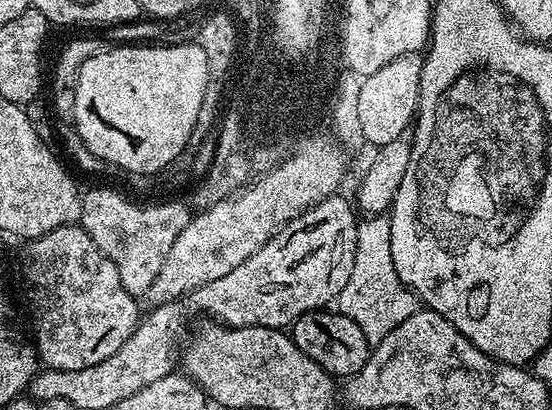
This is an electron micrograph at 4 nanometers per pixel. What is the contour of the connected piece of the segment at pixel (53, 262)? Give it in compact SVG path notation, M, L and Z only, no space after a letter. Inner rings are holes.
M79 223L57 227L57 231L34 238L28 245L31 246L23 261L23 281L27 284L27 309L35 328L33 344L40 362L48 369L81 371L81 367L93 367L93 363L109 359L109 355L118 351L121 343L133 335L141 320L140 302L125 291L115 264L101 252L97 243L93 243Z

